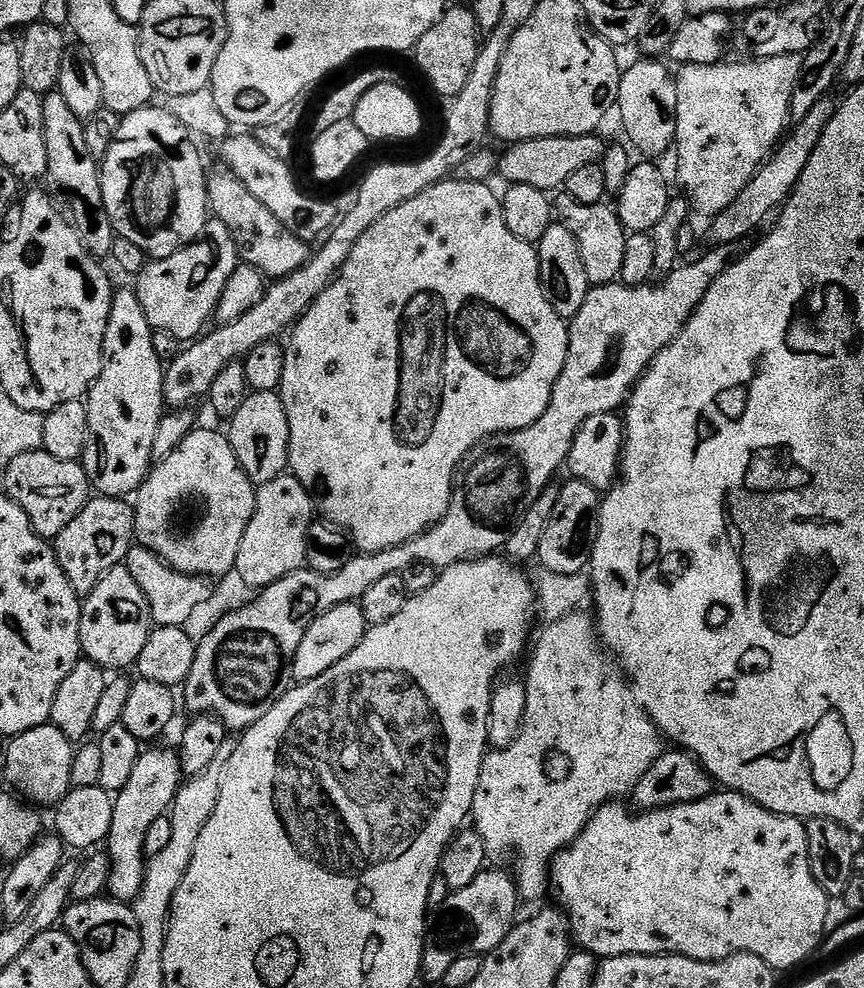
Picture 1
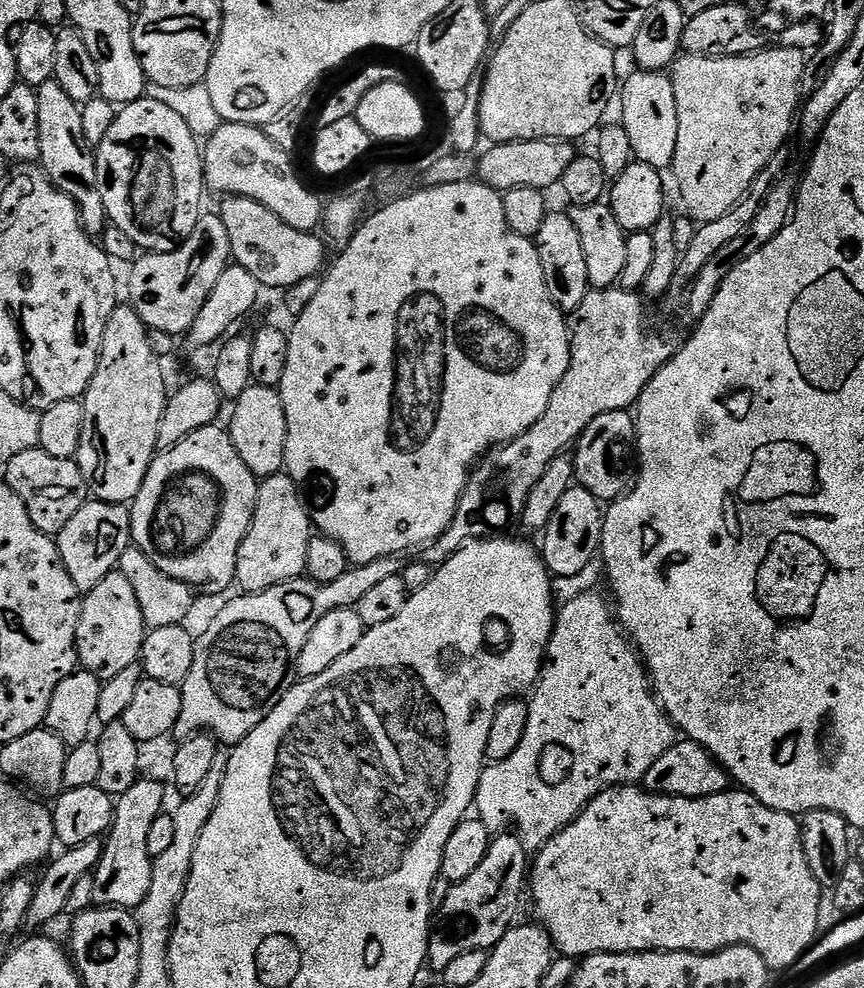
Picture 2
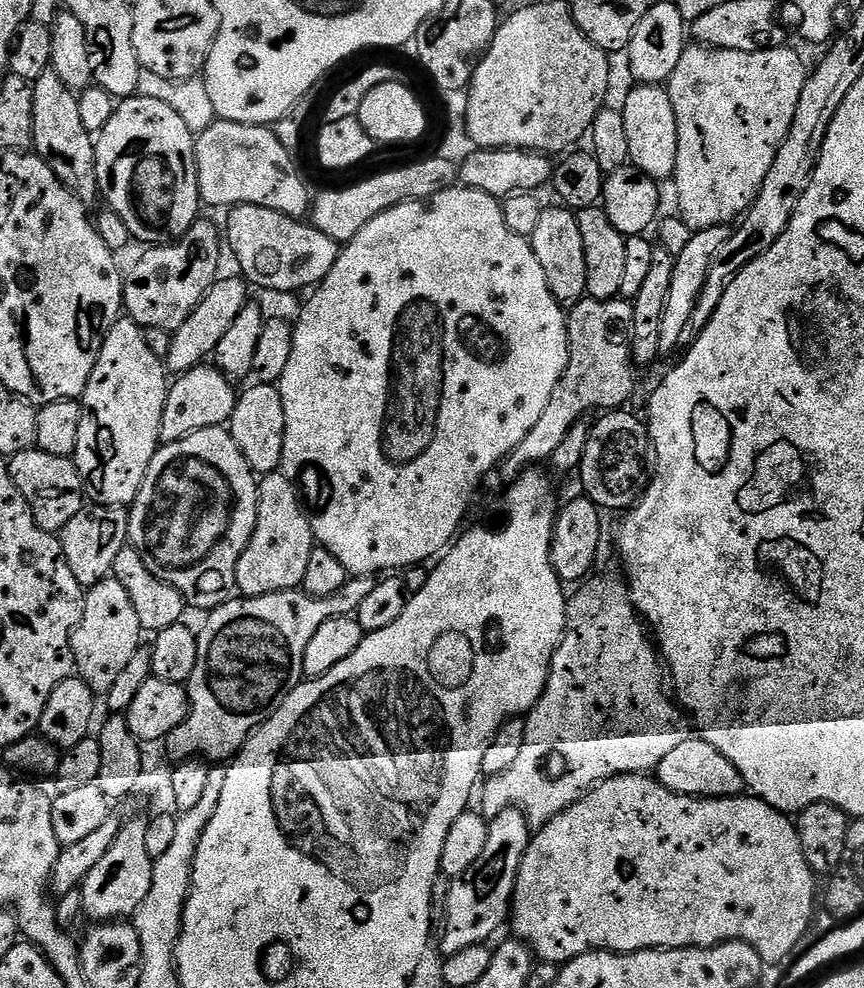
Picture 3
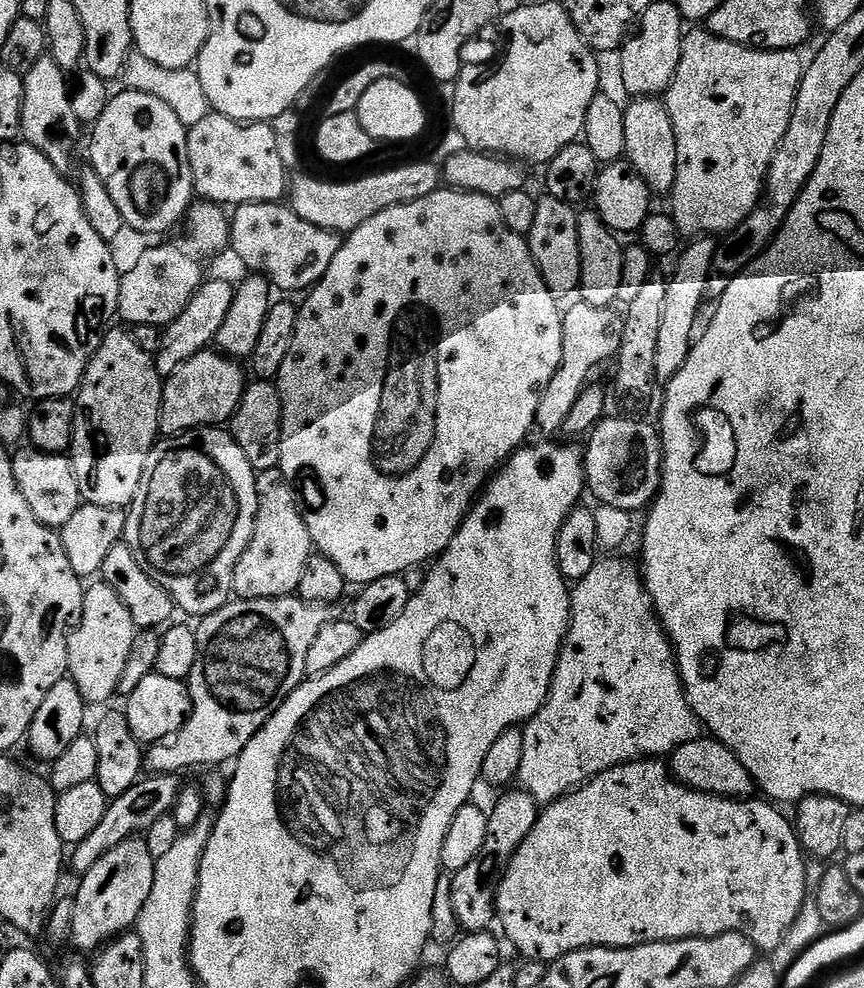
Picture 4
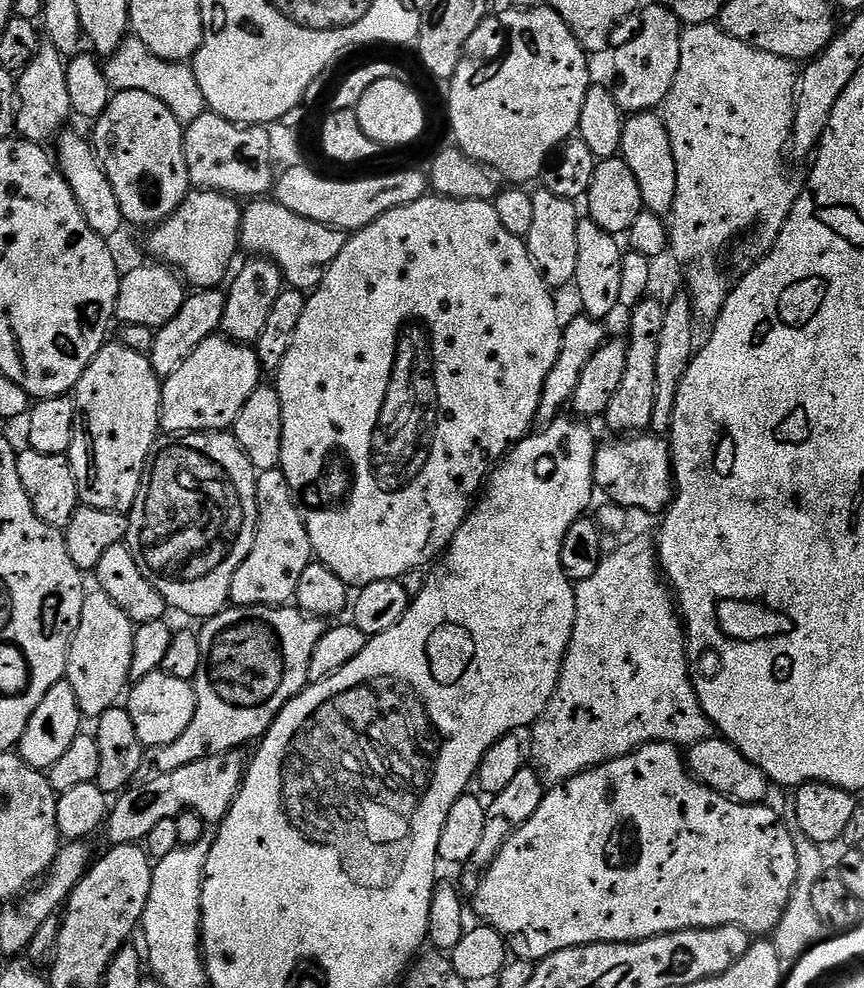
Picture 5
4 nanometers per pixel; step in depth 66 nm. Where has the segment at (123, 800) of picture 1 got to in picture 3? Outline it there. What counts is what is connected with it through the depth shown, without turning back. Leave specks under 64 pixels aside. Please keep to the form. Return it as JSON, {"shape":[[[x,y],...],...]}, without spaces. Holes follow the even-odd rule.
{"shape":[[[132,820],[121,823],[118,838],[110,846],[110,850],[90,870],[84,879],[82,891],[84,893],[84,916],[92,922],[116,922],[121,918],[135,917],[138,906],[150,894],[152,881],[152,861],[150,854],[146,854],[146,826],[148,820]]]}

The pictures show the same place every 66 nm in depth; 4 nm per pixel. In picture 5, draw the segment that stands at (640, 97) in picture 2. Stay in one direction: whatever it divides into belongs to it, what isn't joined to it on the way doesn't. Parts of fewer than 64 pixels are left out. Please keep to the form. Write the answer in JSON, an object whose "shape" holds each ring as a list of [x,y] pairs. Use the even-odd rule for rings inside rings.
{"shape":[[[655,111],[629,115],[624,121],[622,130],[620,156],[628,163],[634,178],[638,181],[645,209],[667,217],[674,206],[678,190],[678,174],[674,166],[674,154],[670,150],[670,134],[666,134],[663,115]]]}

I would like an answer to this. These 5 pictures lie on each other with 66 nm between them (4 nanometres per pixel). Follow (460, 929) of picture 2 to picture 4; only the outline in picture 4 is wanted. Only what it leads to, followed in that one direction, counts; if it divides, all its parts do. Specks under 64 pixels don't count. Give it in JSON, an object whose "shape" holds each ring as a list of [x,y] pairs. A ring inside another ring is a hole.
{"shape":[[[515,790],[505,791],[500,801],[488,812],[488,825],[486,826],[486,842],[482,850],[470,866],[452,876],[452,893],[454,894],[454,914],[458,914],[458,922],[465,933],[482,932],[491,929],[496,915],[496,887],[500,879],[510,866],[518,846],[534,830],[538,815],[536,799],[528,792]]]}

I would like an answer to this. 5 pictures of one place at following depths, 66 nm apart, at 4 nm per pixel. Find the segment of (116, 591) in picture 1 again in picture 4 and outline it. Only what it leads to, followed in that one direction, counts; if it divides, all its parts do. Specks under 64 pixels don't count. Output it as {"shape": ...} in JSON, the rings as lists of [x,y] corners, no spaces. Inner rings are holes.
{"shape":[[[96,582],[93,588],[89,587],[84,594],[84,613],[80,622],[68,633],[68,676],[78,686],[78,694],[82,694],[85,705],[104,704],[113,695],[119,693],[122,674],[126,670],[126,662],[130,658],[130,646],[134,646],[134,638],[138,631],[130,610],[110,590],[107,584]]]}

